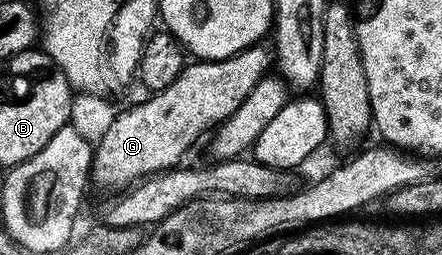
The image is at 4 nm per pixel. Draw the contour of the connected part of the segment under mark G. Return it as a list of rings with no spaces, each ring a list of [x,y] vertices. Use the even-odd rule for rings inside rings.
[[[255,46],[224,60],[214,62],[195,61],[185,65],[180,76],[163,92],[149,95],[146,101],[122,112],[119,111],[108,131],[95,145],[92,159],[91,183],[108,190],[123,191],[138,181],[177,167],[182,156],[191,148],[198,136],[208,128],[220,126],[246,100],[250,90],[269,75],[274,56],[264,46]]]

